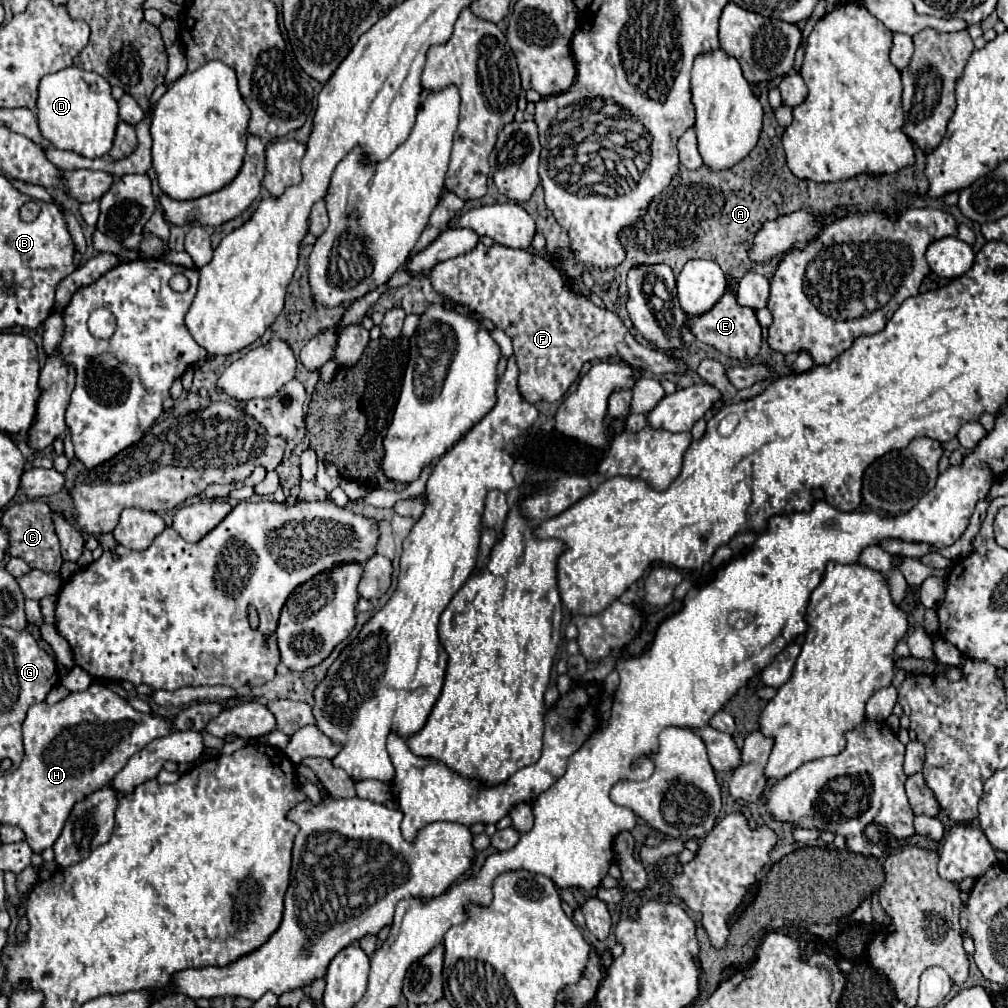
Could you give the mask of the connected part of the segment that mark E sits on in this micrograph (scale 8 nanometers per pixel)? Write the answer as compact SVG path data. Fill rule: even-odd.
M726 292L722 296L722 300L718 300L718 304L714 304L714 308L710 308L710 312L704 312L702 316L690 316L690 314L686 314L686 328L700 342L710 344L716 350L720 350L722 354L726 354L728 358L736 358L740 362L752 360L760 352L762 334L760 334L760 324L756 320L756 314L750 308L738 306L734 292Z

